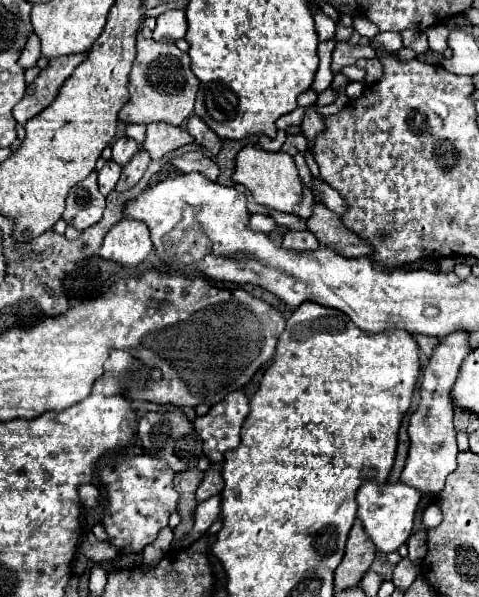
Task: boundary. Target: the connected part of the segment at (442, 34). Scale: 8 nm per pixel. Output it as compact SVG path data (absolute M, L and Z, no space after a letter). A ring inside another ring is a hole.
M443 24L428 28L425 33L427 35L430 49L443 54L448 47L447 39L449 32L449 29Z

